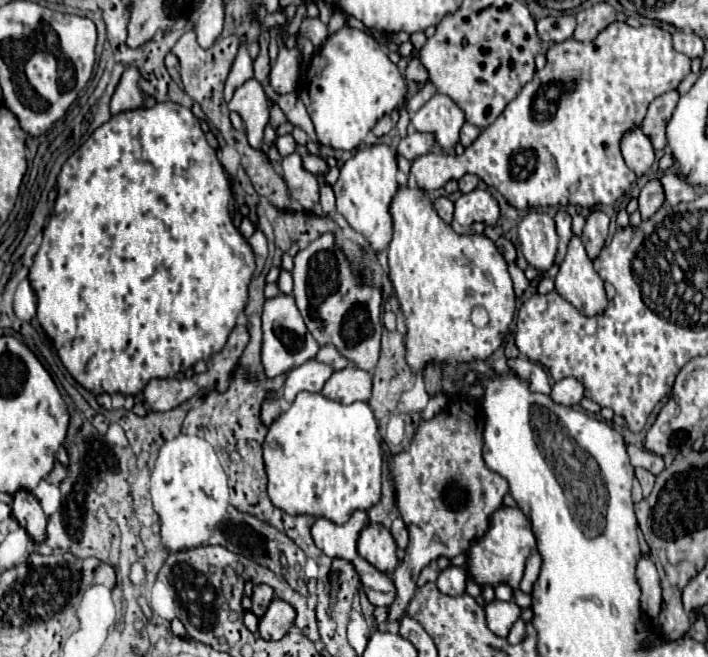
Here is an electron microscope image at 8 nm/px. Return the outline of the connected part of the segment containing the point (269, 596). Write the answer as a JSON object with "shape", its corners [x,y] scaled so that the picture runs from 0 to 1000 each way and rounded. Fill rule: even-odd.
{"shape":[[[367,889],[359,895],[359,907],[356,907],[356,932],[370,941],[370,935],[376,935],[381,916],[387,913],[387,898],[381,898],[381,892]]]}

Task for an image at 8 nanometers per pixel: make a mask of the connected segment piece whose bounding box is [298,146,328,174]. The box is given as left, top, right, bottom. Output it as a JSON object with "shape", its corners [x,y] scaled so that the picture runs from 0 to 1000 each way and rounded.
{"shape":[[[424,222],[424,225],[421,225],[421,231],[427,234],[429,256],[432,256],[435,262],[441,262],[441,265],[460,265],[460,262],[463,262],[463,253],[460,253],[460,247],[458,247],[455,240],[449,240],[449,237],[438,234],[438,231],[432,228],[432,222]]]}

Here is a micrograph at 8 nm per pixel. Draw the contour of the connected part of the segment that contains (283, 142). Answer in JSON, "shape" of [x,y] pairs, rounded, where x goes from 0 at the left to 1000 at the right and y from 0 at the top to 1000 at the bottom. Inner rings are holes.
{"shape":[[[412,204],[393,207],[393,213],[390,213],[390,225],[393,225],[395,237],[407,237],[407,234],[412,234],[412,231],[418,228],[418,216],[415,216]]]}

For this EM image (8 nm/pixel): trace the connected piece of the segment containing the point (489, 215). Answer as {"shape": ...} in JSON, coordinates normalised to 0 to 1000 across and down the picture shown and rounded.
{"shape":[[[667,289],[661,295],[653,295],[641,307],[641,338],[653,344],[664,344],[669,338],[681,338],[686,344],[703,344],[709,335],[709,320],[701,301],[689,289]]]}

